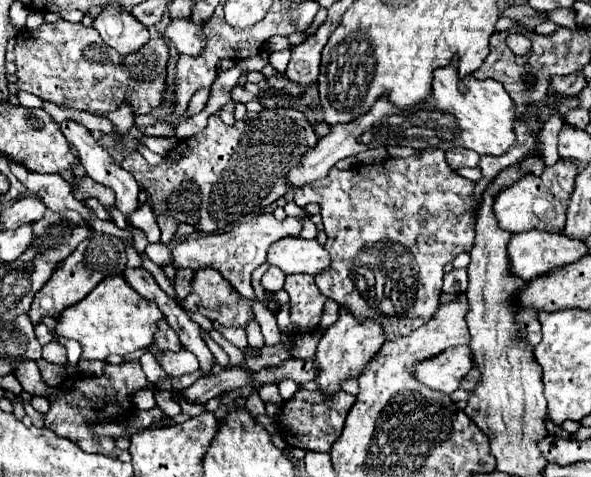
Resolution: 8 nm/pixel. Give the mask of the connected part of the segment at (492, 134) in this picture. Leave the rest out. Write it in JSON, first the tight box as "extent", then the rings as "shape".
{"extent":[288,62,516,188],"shape":[[[456,62],[444,68],[434,70],[432,94],[416,106],[396,108],[388,102],[386,96],[380,96],[378,102],[370,108],[366,116],[350,124],[336,124],[330,128],[330,134],[320,138],[306,156],[288,172],[288,186],[298,188],[314,180],[322,180],[326,172],[342,158],[354,156],[368,148],[378,148],[386,144],[410,146],[410,148],[470,148],[478,154],[502,156],[516,142],[514,120],[516,106],[504,86],[496,80],[476,80],[474,76],[464,78],[466,92],[458,90],[458,70]]]}

